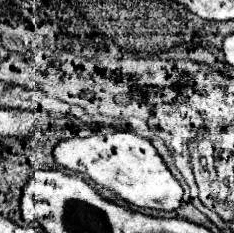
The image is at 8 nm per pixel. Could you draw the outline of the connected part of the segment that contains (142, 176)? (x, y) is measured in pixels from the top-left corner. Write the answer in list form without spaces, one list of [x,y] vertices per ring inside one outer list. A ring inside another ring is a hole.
[[[116,131],[112,135],[92,135],[88,139],[66,139],[54,147],[54,161],[72,171],[82,173],[92,179],[98,187],[104,187],[124,199],[128,205],[140,209],[160,209],[174,211],[182,201],[182,187],[174,175],[164,165],[162,157],[156,153],[152,143],[136,133]]]

